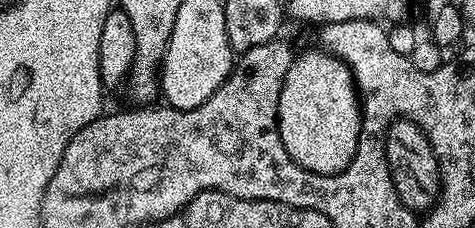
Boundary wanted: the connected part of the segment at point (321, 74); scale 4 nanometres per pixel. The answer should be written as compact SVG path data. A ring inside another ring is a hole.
M326 49L294 56L279 98L281 141L293 161L318 175L336 175L357 153L363 116L355 76L343 60Z

